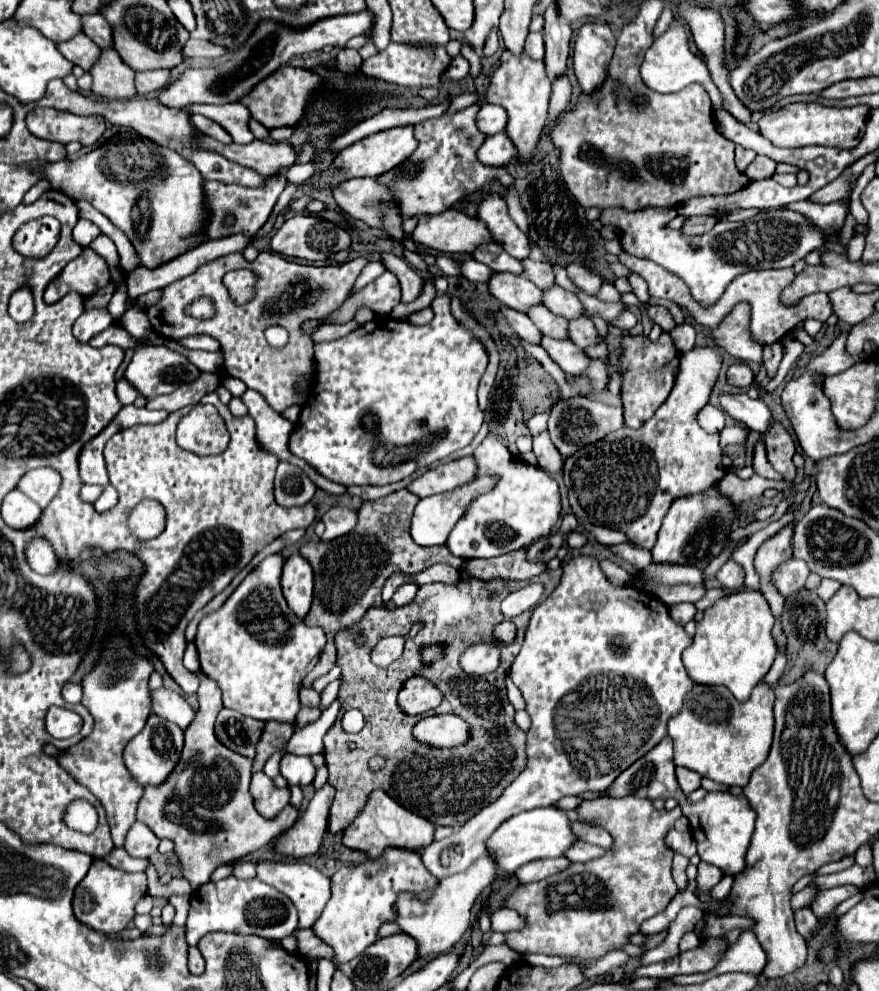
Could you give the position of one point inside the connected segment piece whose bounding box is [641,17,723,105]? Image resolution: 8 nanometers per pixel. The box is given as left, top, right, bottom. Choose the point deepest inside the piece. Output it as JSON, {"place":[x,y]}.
{"place":[669,64]}

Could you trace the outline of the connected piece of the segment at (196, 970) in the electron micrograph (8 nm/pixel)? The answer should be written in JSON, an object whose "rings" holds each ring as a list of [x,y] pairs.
{"rings":[[[196,946],[189,947],[189,971],[193,975],[201,975],[205,969],[205,963],[203,963],[203,955]]]}

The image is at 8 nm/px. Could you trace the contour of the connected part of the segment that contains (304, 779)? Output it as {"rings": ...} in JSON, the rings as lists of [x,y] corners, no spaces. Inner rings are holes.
{"rings":[[[285,753],[281,759],[281,775],[289,785],[309,785],[315,779],[315,767],[309,757]]]}

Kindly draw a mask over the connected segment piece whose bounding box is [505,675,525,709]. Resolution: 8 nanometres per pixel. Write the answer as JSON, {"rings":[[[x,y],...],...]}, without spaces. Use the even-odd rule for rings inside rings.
{"rings":[[[509,675],[505,678],[505,684],[507,693],[509,693],[509,701],[511,701],[511,705],[513,705],[515,709],[525,709],[525,701],[523,701],[523,697],[521,697],[519,689],[513,685],[513,681]]]}

